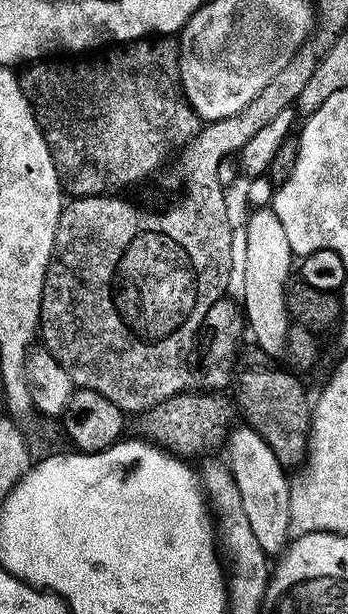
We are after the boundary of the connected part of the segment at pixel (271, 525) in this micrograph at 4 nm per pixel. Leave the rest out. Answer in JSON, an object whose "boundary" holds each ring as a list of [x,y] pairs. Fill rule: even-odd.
{"boundary":[[[237,426],[226,440],[226,462],[238,485],[238,493],[242,497],[242,511],[246,513],[246,521],[250,521],[250,529],[265,553],[269,557],[276,557],[290,542],[290,479],[278,457],[274,457],[274,449],[266,445],[264,438],[254,428],[240,426]]]}

